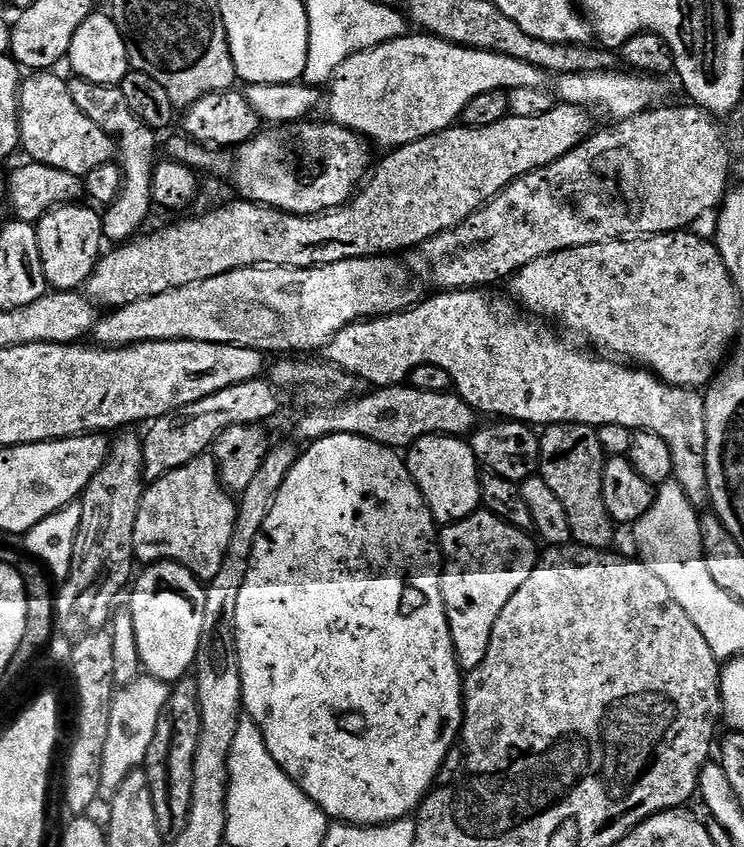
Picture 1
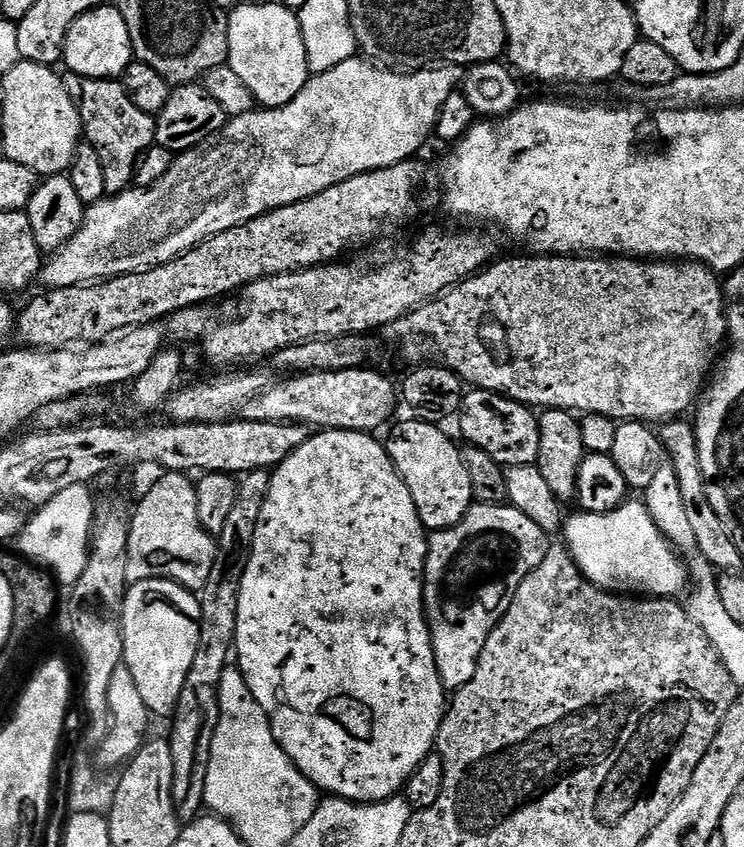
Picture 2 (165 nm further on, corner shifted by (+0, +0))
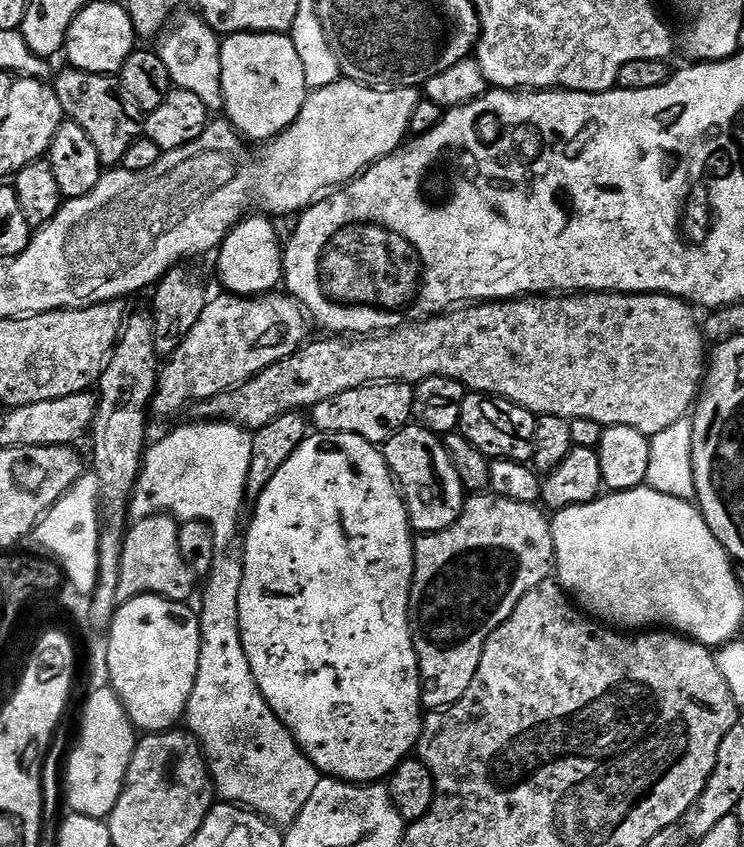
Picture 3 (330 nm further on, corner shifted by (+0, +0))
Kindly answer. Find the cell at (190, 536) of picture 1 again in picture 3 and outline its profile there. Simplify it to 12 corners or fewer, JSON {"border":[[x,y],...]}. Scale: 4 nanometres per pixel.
{"border":[[145,516],[127,529],[118,601],[191,601],[197,577],[180,524]]}

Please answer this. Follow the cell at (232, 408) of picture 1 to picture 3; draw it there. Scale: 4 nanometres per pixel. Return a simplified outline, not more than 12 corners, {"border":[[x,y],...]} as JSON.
{"border":[[367,384],[310,410],[316,432],[377,446],[413,423],[410,384]]}

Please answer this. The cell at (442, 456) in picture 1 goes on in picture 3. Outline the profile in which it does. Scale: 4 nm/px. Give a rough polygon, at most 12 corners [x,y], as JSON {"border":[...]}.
{"border":[[413,422],[382,451],[423,534],[451,526],[466,493],[437,433]]}

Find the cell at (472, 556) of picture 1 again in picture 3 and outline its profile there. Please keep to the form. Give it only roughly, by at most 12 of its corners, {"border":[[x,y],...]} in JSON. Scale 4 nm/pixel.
{"border":[[469,495],[415,537],[420,703],[470,690],[490,634],[553,575],[545,509]]}

